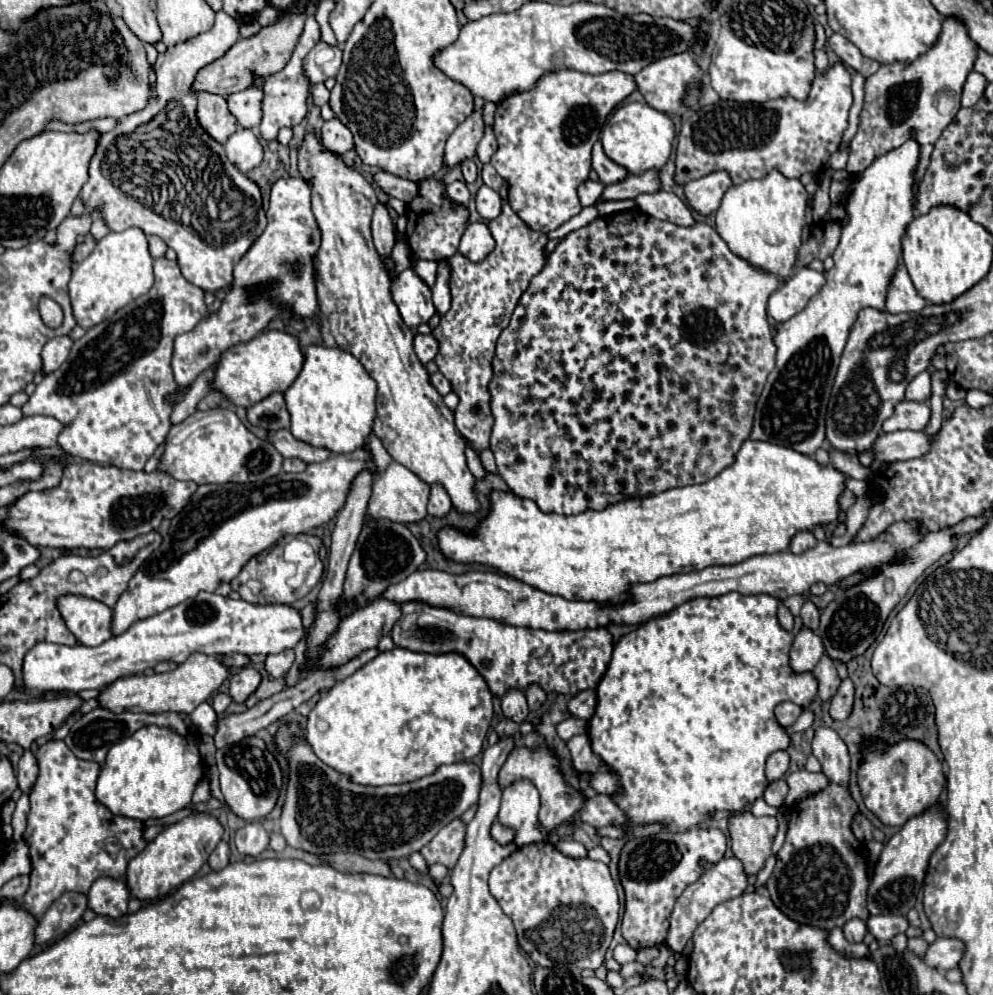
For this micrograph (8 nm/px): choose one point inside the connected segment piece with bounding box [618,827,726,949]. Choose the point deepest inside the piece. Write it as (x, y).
(654, 871)

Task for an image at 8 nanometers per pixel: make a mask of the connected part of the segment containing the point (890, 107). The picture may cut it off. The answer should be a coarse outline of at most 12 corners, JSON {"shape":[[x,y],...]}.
{"shape":[[948,17],[912,63],[866,79],[846,169],[856,179],[910,129],[916,183],[976,61]]}

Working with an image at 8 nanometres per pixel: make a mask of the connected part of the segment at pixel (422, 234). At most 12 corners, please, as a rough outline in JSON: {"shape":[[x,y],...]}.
{"shape":[[442,179],[418,183],[406,207],[414,261],[458,251],[468,207],[444,195]]}

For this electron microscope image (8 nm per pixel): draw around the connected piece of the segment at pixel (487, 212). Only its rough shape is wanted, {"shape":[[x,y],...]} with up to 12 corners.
{"shape":[[482,185],[476,195],[476,209],[484,219],[500,215],[502,199]]}

